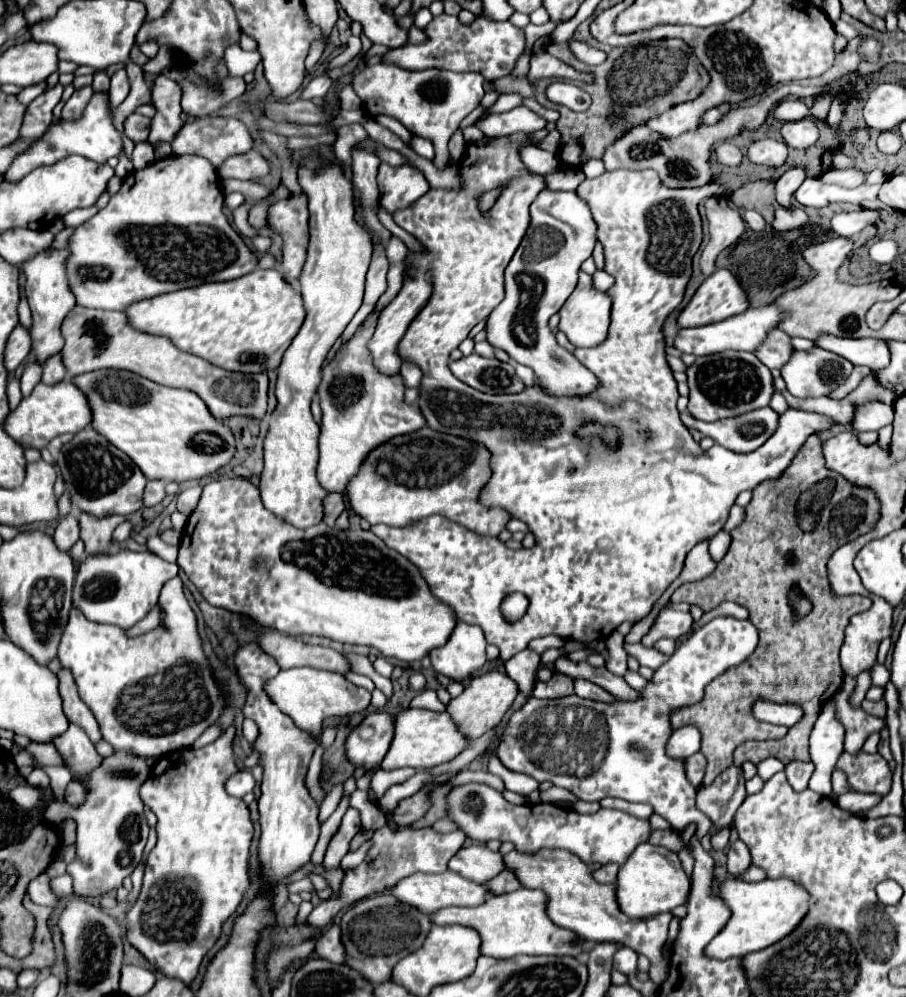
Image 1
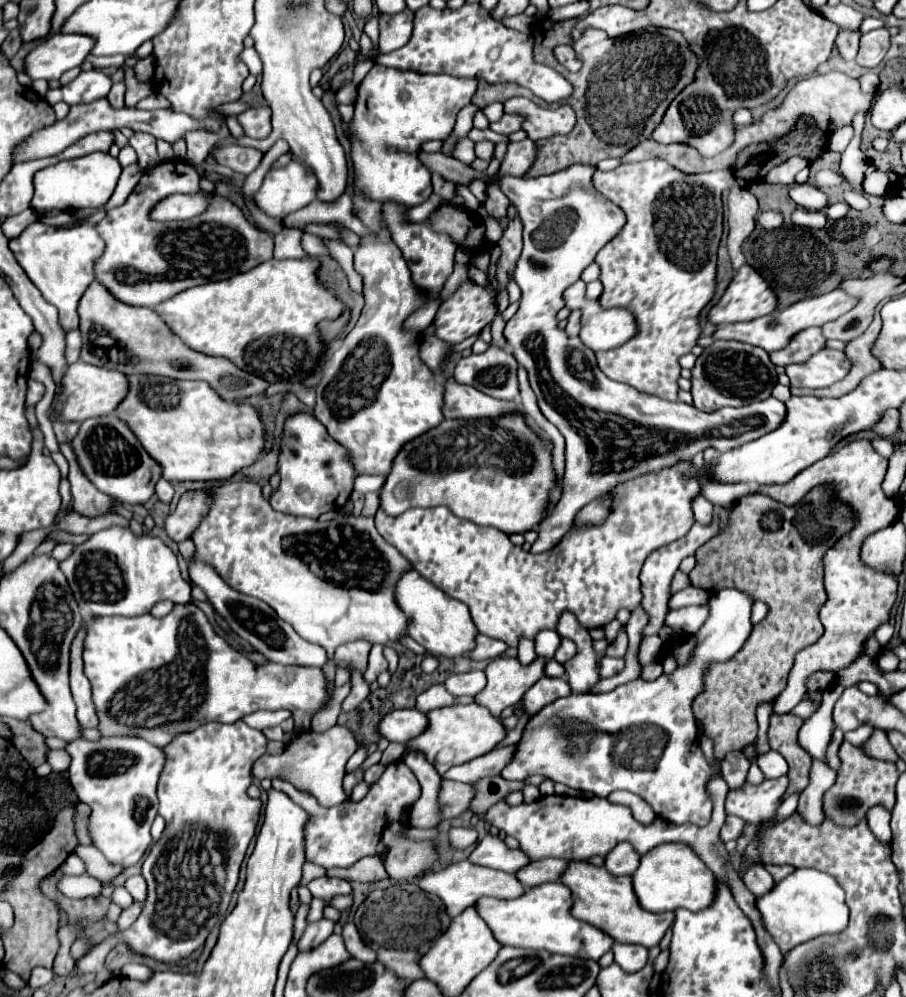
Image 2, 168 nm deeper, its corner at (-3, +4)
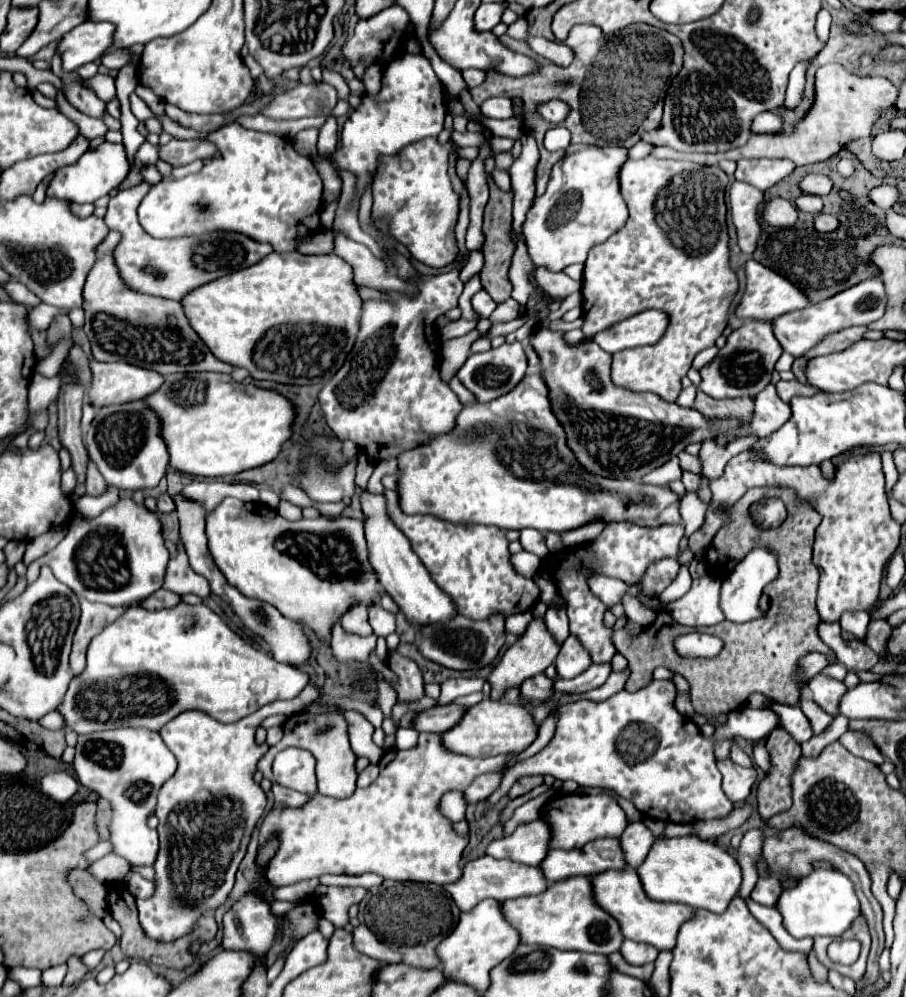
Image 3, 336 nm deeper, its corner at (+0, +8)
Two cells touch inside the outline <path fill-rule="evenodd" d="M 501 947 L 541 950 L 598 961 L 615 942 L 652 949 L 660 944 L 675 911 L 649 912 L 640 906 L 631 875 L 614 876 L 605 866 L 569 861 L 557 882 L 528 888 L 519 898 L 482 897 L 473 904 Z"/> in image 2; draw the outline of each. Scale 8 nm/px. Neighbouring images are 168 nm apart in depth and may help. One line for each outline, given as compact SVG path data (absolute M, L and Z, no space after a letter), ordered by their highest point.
M569 861L559 882L570 889L573 918L598 927L615 942L652 949L660 944L675 921L675 911L655 913L642 909L632 887L631 875L614 876L605 866L596 866L589 861Z
M559 881L528 888L519 898L482 897L473 904L501 947L541 950L550 954L598 961L611 950L615 941L598 927L573 918L573 914L570 914L572 906L570 889Z

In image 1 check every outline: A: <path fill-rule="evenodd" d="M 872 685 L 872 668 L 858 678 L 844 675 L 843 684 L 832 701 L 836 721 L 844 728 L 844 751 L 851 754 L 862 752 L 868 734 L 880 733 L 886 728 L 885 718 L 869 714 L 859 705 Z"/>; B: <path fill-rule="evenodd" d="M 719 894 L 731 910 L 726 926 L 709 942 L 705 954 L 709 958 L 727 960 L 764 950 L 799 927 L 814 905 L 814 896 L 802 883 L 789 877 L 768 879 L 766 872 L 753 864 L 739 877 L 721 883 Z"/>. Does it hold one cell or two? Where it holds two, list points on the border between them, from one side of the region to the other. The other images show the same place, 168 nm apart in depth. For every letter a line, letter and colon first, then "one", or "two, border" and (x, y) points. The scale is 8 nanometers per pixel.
A: two, border (856, 679), (856, 686), (850, 699), (858, 704)
B: two, border (737, 877), (746, 881), (767, 879)

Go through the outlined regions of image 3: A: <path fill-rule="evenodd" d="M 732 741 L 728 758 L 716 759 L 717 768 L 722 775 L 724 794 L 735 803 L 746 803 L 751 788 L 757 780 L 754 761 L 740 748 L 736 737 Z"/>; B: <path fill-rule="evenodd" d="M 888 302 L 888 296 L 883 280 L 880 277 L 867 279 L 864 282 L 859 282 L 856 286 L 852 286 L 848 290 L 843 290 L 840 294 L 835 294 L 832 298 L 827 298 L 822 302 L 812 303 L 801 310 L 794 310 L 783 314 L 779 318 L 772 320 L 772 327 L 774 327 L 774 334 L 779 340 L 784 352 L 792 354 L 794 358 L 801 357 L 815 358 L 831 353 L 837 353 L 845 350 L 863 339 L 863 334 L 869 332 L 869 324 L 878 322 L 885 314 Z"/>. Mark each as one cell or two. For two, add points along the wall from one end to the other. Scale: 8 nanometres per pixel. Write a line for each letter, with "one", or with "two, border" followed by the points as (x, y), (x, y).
A: two, border (729, 757), (745, 767), (752, 765)
B: two, border (867, 325), (852, 325), (845, 329), (834, 331), (810, 349), (806, 355)

